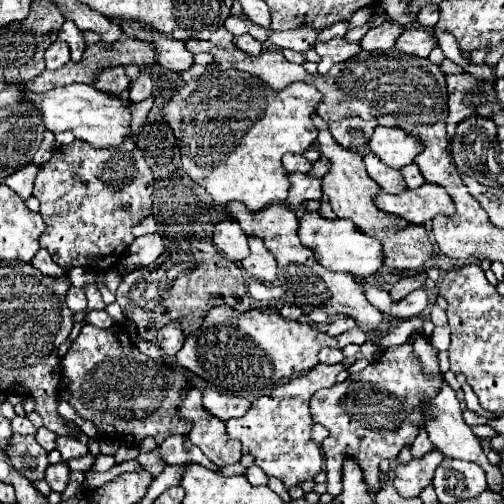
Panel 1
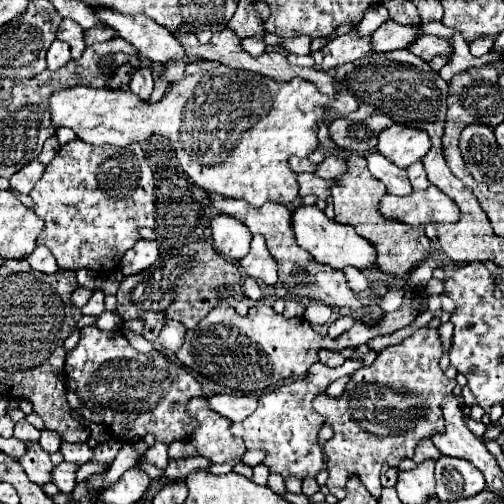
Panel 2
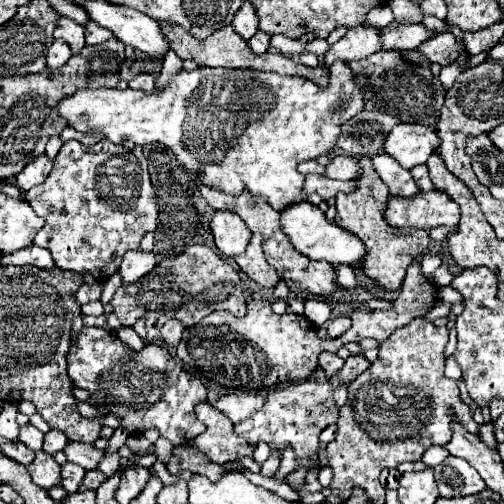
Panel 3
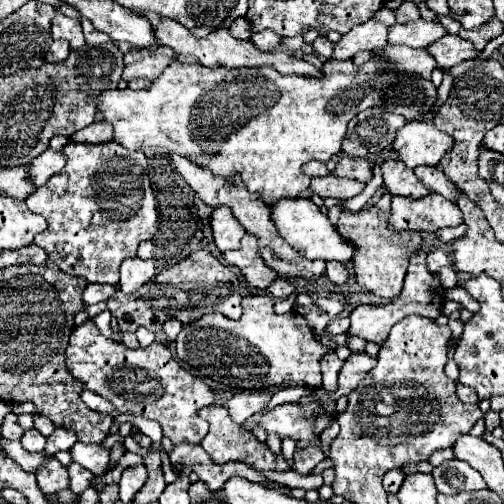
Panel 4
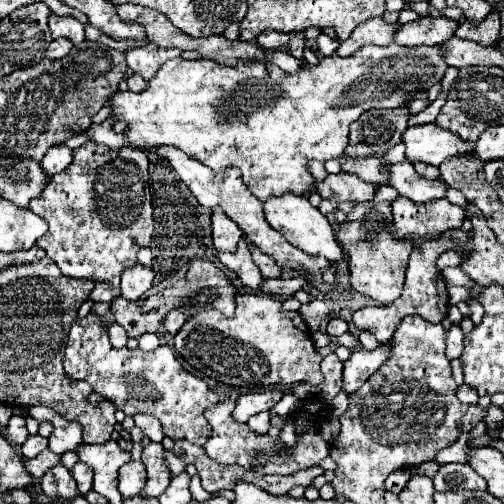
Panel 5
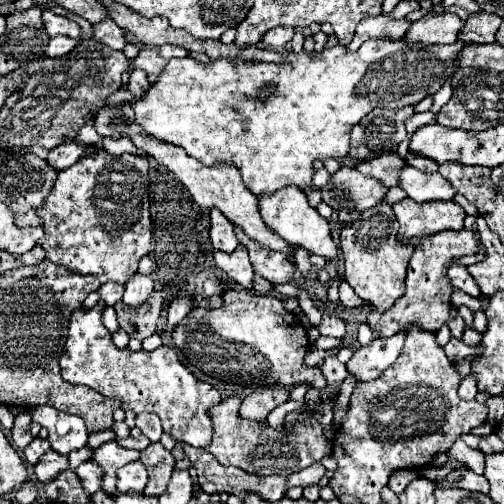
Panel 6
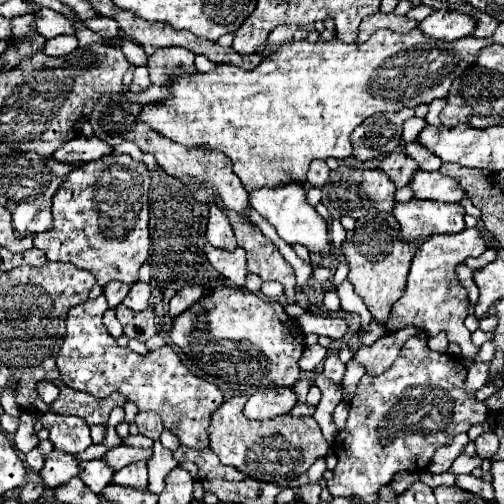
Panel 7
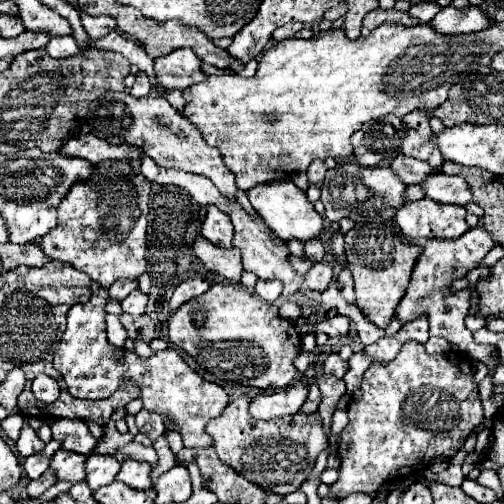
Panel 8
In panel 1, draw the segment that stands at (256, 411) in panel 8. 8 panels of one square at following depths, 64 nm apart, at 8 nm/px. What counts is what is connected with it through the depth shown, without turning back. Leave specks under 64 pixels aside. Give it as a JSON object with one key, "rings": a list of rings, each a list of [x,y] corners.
{"rings":[[[212,390],[202,392],[202,402],[204,402],[204,410],[208,410],[212,416],[220,420],[238,418],[250,406],[250,400],[246,400],[243,396],[224,396]]]}

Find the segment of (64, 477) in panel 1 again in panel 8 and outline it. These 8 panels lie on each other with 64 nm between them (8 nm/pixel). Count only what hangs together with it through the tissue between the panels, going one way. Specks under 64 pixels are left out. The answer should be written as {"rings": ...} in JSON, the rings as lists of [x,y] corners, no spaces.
{"rings":[[[88,456],[86,460],[86,482],[92,490],[98,490],[110,482],[114,482],[120,464],[112,460],[112,456]]]}

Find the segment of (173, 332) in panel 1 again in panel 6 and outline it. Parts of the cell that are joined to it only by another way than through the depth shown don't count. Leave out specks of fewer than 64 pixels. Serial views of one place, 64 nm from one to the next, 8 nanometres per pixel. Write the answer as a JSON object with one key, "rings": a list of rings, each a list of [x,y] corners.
{"rings":[[[178,298],[170,304],[168,308],[168,326],[176,328],[176,324],[180,324],[192,310],[192,302],[190,298]]]}

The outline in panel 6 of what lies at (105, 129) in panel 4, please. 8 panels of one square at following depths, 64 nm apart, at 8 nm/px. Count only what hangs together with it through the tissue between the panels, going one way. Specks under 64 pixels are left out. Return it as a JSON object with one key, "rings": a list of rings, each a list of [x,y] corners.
{"rings":[[[122,136],[118,140],[112,138],[102,138],[102,146],[110,152],[110,154],[124,154],[124,152],[136,152],[139,156],[147,157],[146,152],[138,150],[132,140],[128,140],[128,136]]]}

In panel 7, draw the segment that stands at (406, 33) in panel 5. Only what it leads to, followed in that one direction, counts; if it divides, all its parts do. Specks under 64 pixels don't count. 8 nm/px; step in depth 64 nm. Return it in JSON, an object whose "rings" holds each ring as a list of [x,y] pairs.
{"rings":[[[440,10],[440,12],[432,12],[416,28],[426,38],[452,42],[452,40],[458,40],[458,38],[468,36],[474,30],[474,20],[468,14],[462,14],[462,12]]]}

